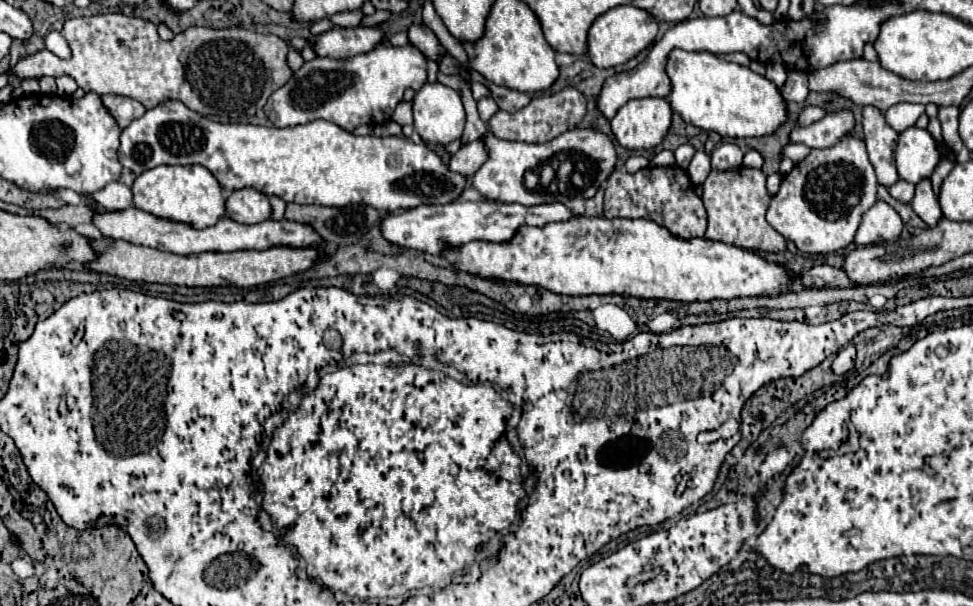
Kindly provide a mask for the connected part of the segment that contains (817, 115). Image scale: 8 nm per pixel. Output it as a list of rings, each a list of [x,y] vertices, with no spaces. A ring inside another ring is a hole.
[[[804,107],[798,115],[798,125],[810,125],[814,121],[820,121],[824,117],[822,107]]]

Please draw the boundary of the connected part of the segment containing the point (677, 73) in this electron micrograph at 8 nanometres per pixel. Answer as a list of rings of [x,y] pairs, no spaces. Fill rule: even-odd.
[[[674,49],[666,63],[666,75],[670,77],[670,107],[676,111],[684,123],[694,125],[704,131],[716,131],[722,137],[760,137],[776,131],[786,121],[786,101],[780,95],[780,89],[766,77],[750,71],[748,67],[728,63],[708,51],[684,51]]]

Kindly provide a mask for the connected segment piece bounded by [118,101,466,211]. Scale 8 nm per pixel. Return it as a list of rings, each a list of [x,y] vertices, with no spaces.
[[[164,101],[152,109],[148,109],[140,119],[134,119],[126,129],[122,129],[122,135],[120,135],[120,147],[118,147],[118,161],[122,167],[130,169],[132,173],[140,175],[156,165],[202,165],[206,167],[214,177],[216,181],[220,183],[220,187],[224,189],[224,193],[232,193],[236,189],[244,189],[244,187],[252,187],[252,189],[258,189],[260,193],[264,195],[276,195],[280,199],[284,199],[286,203],[294,201],[294,203],[306,203],[306,205],[328,205],[328,207],[346,207],[350,203],[364,203],[364,205],[372,205],[376,209],[386,209],[386,211],[398,211],[398,207],[402,209],[410,209],[410,207],[418,207],[418,205],[436,205],[436,203],[450,203],[454,201],[462,189],[466,187],[466,179],[458,173],[452,173],[446,163],[442,163],[442,159],[426,149],[424,143],[416,145],[412,143],[410,139],[406,137],[374,137],[374,135],[368,135],[368,137],[356,137],[348,131],[344,131],[342,127],[330,123],[330,121],[324,121],[324,119],[318,119],[318,121],[312,121],[312,123],[306,123],[306,125],[296,125],[296,127],[284,127],[284,129],[278,129],[278,127],[260,127],[260,125],[244,125],[244,123],[216,123],[216,121],[210,121],[194,111],[190,111],[186,105],[182,105],[180,101]]]

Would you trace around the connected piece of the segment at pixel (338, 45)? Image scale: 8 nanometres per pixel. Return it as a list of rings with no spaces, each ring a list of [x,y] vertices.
[[[354,27],[354,29],[330,29],[314,39],[314,49],[320,57],[348,59],[360,53],[372,51],[382,43],[384,33],[380,27]]]

